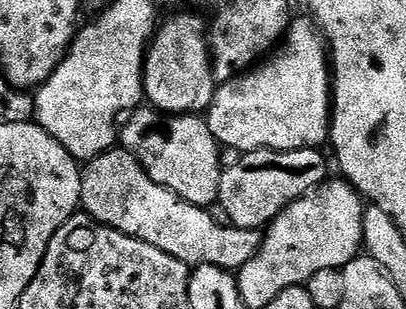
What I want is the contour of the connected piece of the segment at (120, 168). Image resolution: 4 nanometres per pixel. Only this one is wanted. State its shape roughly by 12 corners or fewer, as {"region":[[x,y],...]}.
{"region":[[129,151],[87,160],[83,210],[183,263],[236,273],[260,231],[218,225]]}

